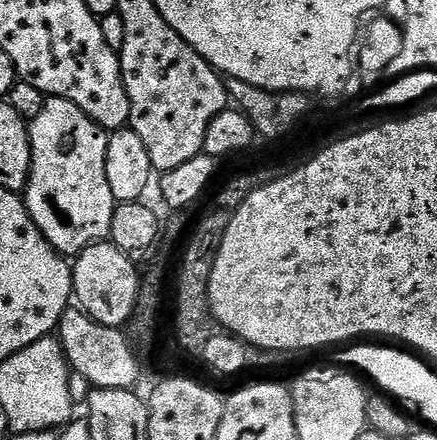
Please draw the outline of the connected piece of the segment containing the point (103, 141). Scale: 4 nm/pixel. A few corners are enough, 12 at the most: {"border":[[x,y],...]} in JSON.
{"border":[[49,97],[23,198],[66,257],[108,240],[109,135]]}

